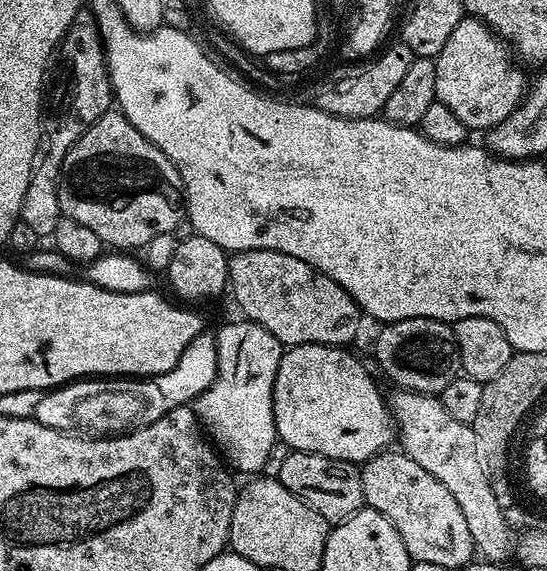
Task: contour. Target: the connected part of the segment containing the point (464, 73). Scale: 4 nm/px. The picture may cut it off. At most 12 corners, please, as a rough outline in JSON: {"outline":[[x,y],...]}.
{"outline":[[473,17],[452,29],[435,100],[485,133],[520,106],[528,78]]}

